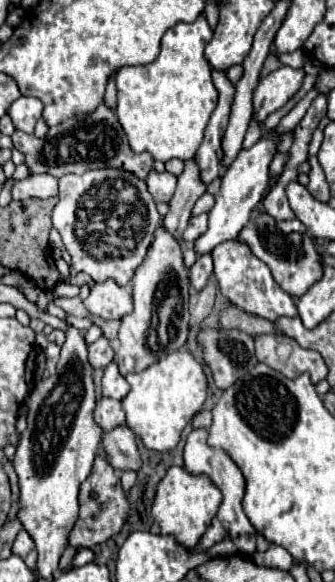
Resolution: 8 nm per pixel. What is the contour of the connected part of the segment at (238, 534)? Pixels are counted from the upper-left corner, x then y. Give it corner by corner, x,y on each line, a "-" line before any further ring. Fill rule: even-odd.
204,427
190,431
186,445
184,445
184,467
186,467
186,471
190,471
194,475
206,473
214,481
214,485
222,491
218,519
222,521
222,525
230,533
230,539
236,545
236,549
244,555
252,555
256,551
256,529
252,527
252,523
248,521
248,517
242,511
242,497
244,497
244,485
246,485
244,475
242,475
240,467
236,467
236,463
232,463
230,455
224,449
210,447
206,443
206,437
208,437
208,429
204,429

